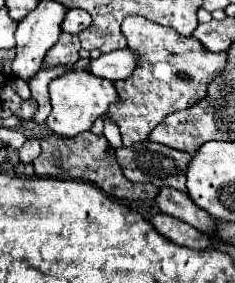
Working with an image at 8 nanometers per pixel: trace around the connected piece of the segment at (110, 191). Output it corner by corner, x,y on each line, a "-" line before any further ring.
84,131
72,139
60,137
60,135
46,135
42,141
42,153
38,159
34,159
34,171
36,177
56,177
56,179
78,179
94,183
98,189
102,189
106,195
116,199
154,199
158,193
158,187
152,183
132,183
122,175
122,169
116,163
114,149
108,145
104,135
96,135
92,131

